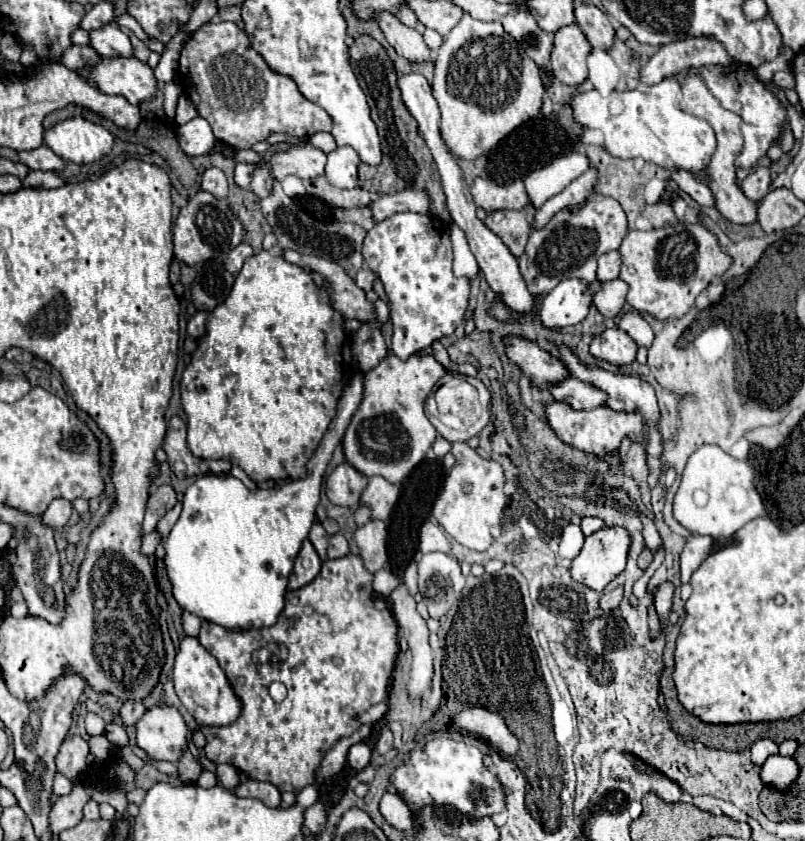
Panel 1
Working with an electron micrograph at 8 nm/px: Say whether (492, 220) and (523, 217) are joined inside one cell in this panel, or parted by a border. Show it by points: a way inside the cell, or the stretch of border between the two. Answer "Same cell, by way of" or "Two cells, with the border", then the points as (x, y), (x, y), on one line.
Same cell, by way of (494, 225)

